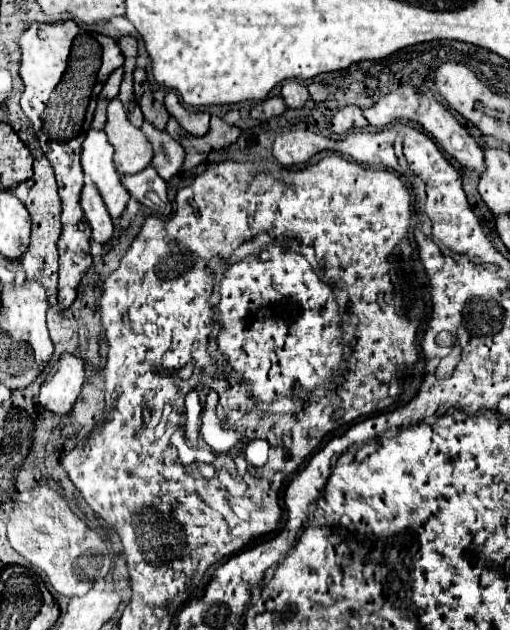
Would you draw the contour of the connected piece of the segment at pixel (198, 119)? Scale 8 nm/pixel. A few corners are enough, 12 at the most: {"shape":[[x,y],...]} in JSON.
{"shape":[[166,92],[164,106],[192,136],[208,132],[208,112],[188,112],[174,92]]}

